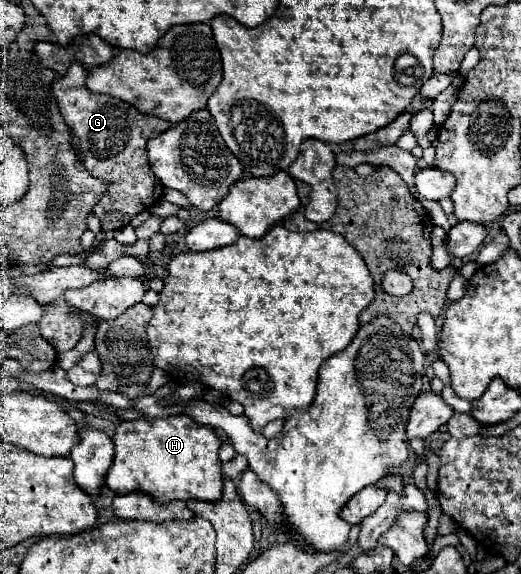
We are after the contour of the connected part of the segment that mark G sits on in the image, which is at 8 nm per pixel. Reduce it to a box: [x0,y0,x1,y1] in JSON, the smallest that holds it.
[53,62,169,230]

